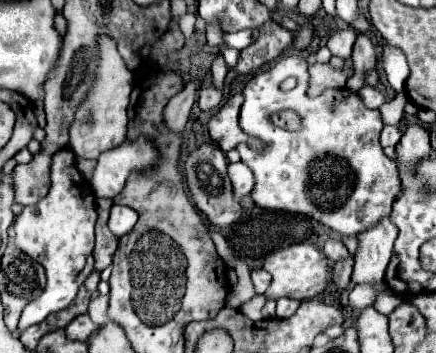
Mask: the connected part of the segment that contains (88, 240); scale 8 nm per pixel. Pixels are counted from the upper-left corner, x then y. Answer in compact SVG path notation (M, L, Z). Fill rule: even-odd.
M60 150L52 156L52 186L50 192L36 204L26 206L20 216L16 216L16 246L26 254L34 256L46 270L46 288L40 298L32 300L22 316L18 330L40 324L46 316L56 310L64 310L76 298L80 286L94 270L94 224L96 224L96 206L92 196L92 186L76 168L76 156L72 150Z

